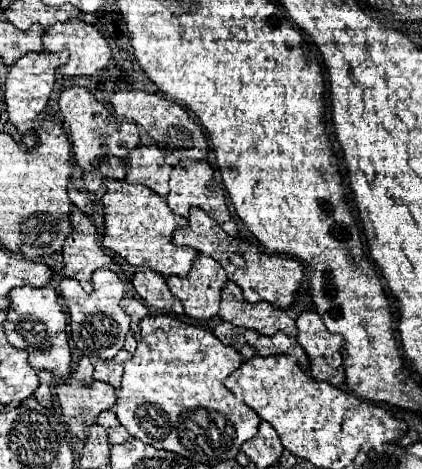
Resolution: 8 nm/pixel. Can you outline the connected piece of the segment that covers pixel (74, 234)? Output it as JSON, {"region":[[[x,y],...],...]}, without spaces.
{"region":[[[73,208],[69,210],[69,220],[71,220],[71,234],[65,238],[65,244],[63,244],[63,272],[67,278],[75,278],[81,282],[83,290],[85,292],[91,292],[93,286],[91,286],[91,274],[99,268],[105,268],[111,264],[111,256],[103,250],[101,246],[101,236],[95,232],[95,226],[91,224],[91,220],[79,210],[79,208]]]}

